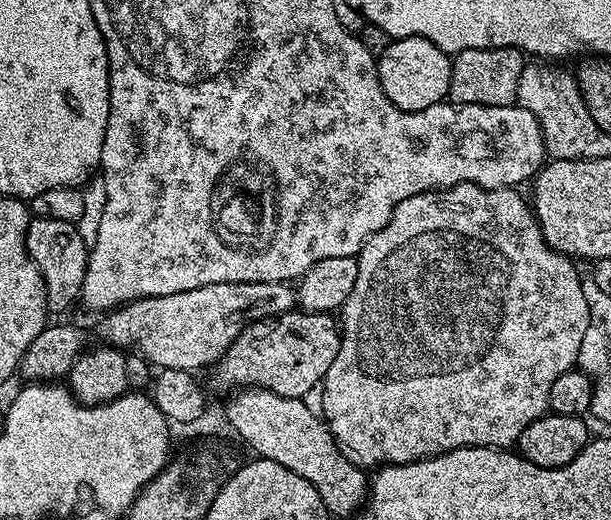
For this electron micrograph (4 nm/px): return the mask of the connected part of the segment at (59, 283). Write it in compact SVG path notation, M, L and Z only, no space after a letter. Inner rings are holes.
M30 218L25 244L33 263L45 282L45 296L50 312L65 311L81 297L81 286L89 264L90 248L78 224L54 219Z

